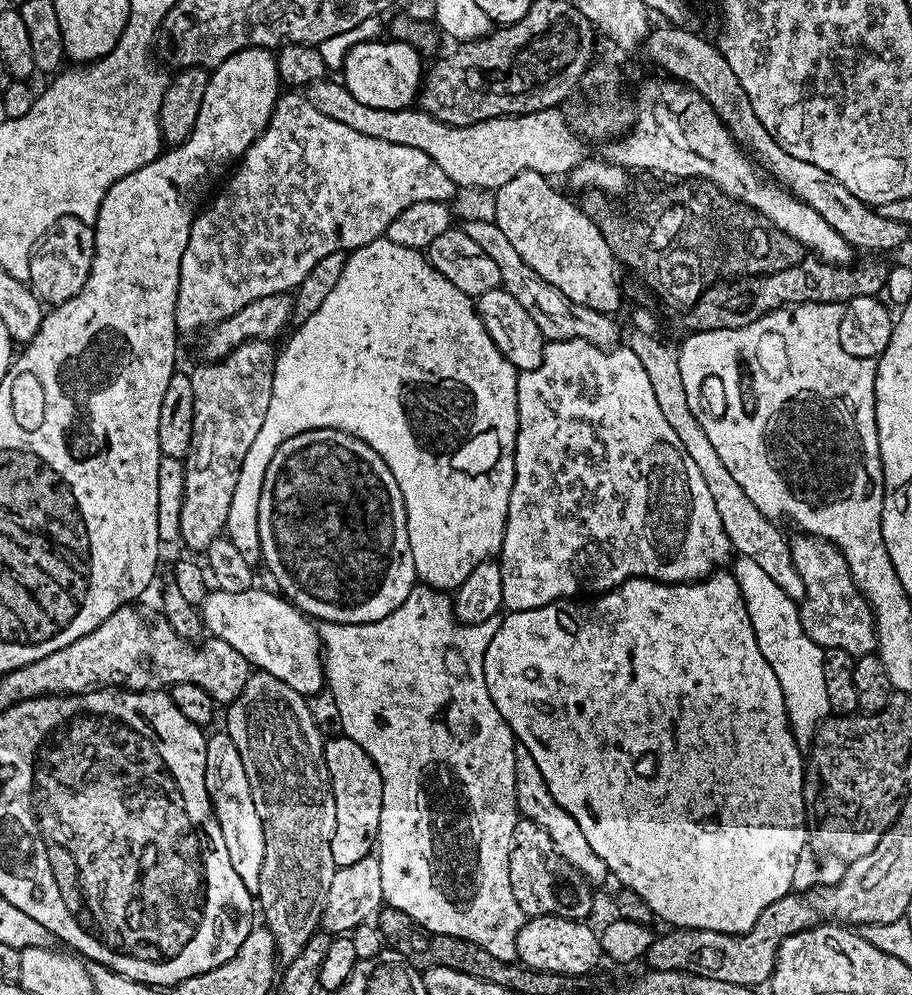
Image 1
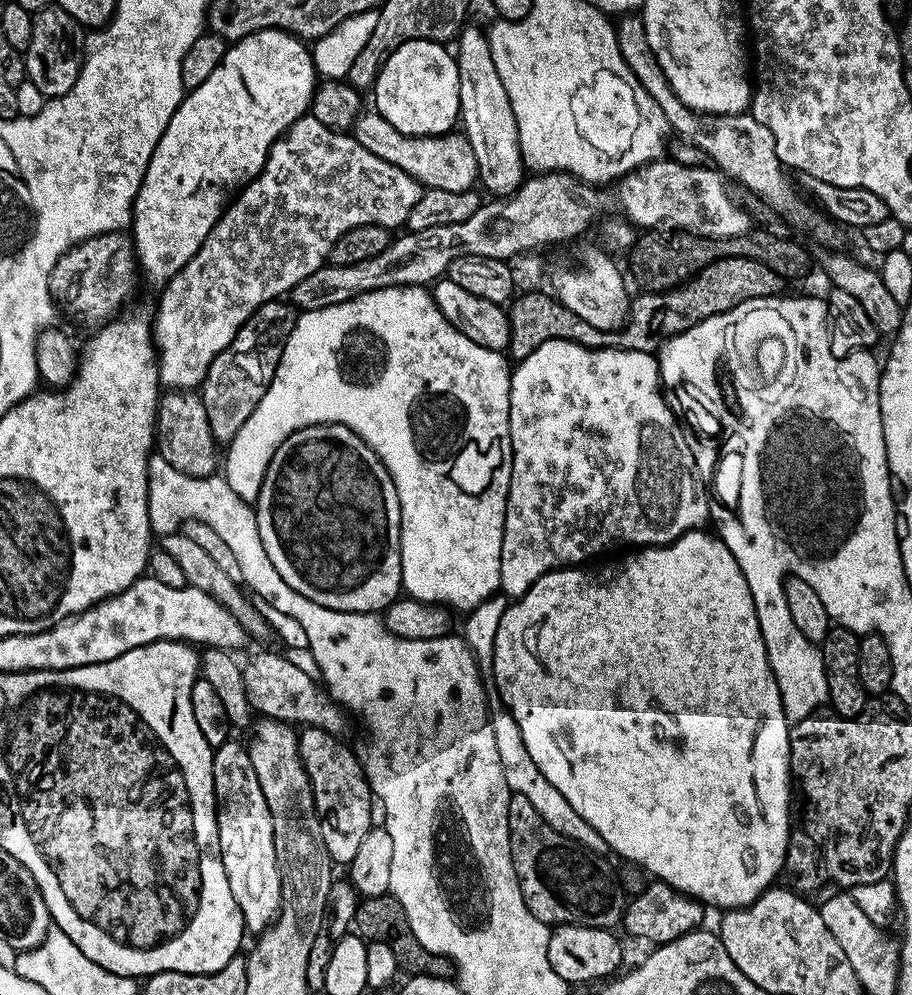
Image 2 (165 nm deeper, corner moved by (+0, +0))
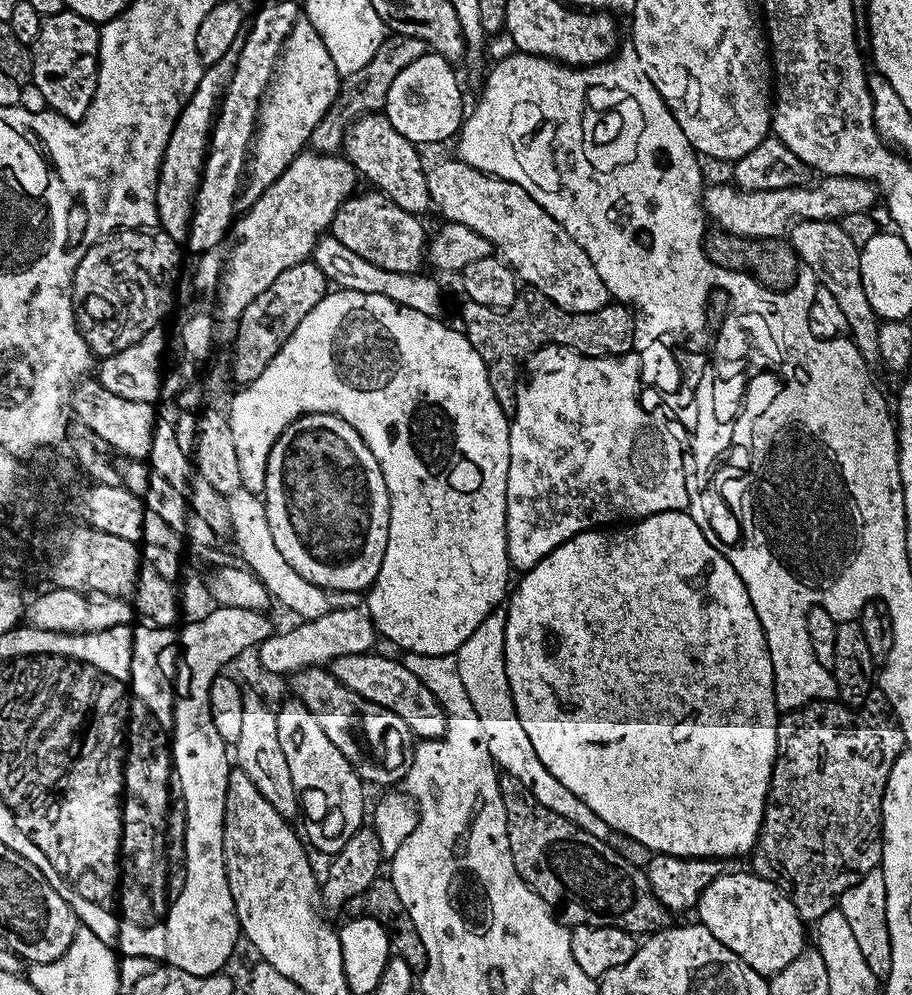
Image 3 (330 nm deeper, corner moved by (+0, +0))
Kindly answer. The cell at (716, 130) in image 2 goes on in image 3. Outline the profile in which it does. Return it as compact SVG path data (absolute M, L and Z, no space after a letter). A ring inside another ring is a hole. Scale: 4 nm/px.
M797 220L790 228L790 243L792 249L799 254L801 265L816 275L819 287L834 294L842 314L846 314L850 339L862 354L865 364L879 365L878 334L881 321L866 299L866 290L862 288L861 247L850 240L842 224L835 220Z

